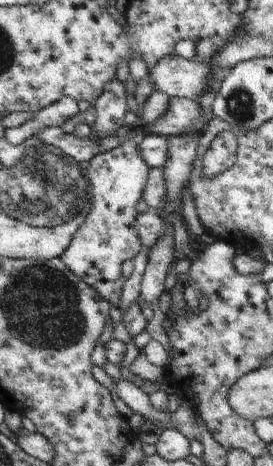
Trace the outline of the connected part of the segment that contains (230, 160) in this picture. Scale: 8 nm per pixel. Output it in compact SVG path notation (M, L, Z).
M233 131L221 133L215 143L211 143L211 151L207 151L205 159L199 163L199 171L203 171L209 179L231 171L237 165L237 135Z

